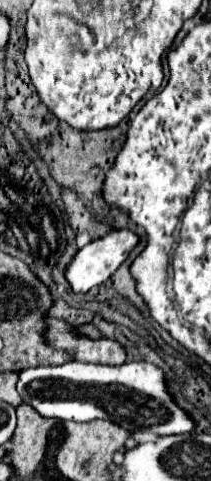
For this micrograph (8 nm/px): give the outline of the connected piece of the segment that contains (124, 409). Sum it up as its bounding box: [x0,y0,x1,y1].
[17,361,195,435]

